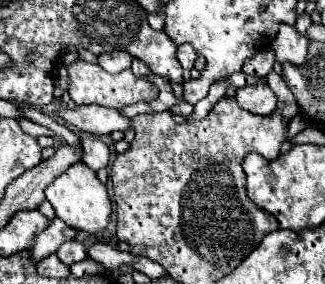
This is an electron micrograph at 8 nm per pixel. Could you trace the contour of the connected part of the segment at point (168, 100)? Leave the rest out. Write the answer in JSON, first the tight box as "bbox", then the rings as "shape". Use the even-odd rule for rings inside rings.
{"bbox":[123,73,177,117],"shape":[[[151,73],[147,79],[151,79],[153,85],[159,89],[159,97],[153,99],[153,101],[149,101],[149,103],[137,103],[137,105],[125,107],[125,109],[123,109],[125,115],[135,117],[135,115],[139,115],[139,113],[159,113],[159,111],[169,111],[169,109],[177,103],[177,97],[173,95],[173,91],[171,91],[171,87],[169,87],[169,83],[167,83],[165,79],[161,79],[161,77],[153,75],[153,73]]]}

